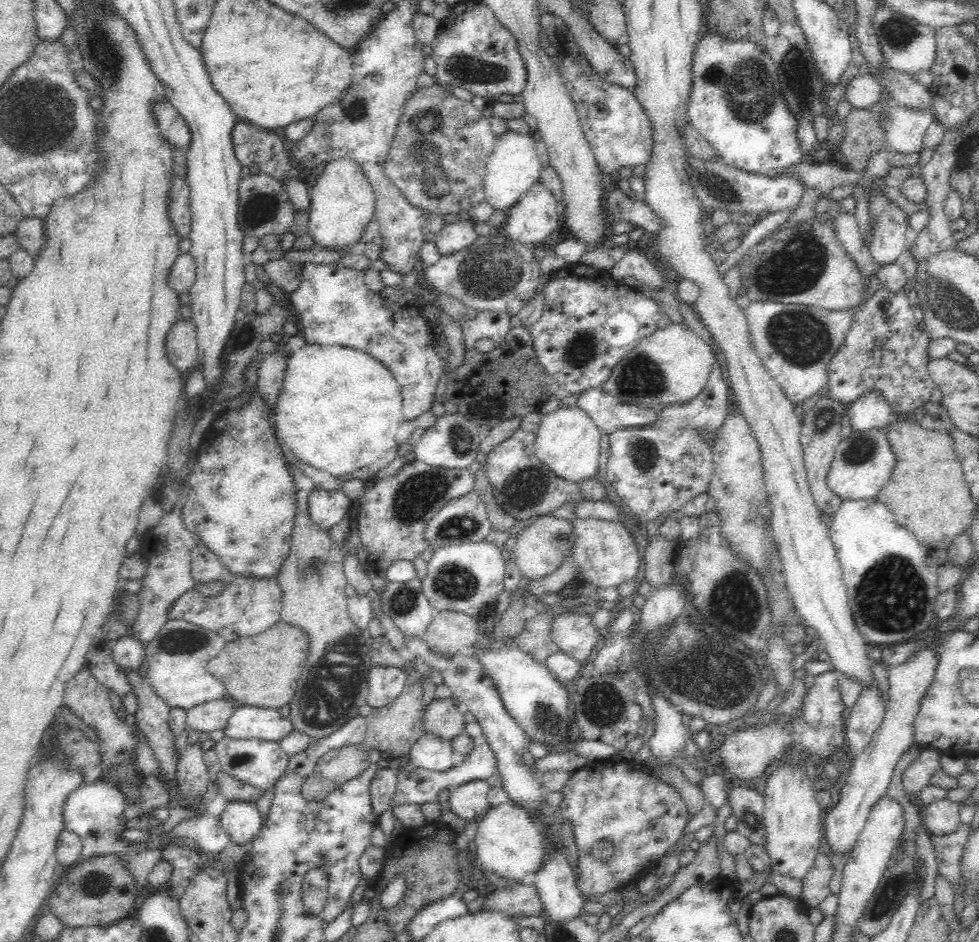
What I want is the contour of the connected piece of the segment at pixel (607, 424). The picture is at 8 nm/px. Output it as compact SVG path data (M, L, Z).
M602 388L584 390L577 397L576 406L584 410L603 435L632 426L655 422L658 412L634 404L622 404L618 398L606 395Z

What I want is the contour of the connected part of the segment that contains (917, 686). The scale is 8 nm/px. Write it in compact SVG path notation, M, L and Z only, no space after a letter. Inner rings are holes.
M924 648L918 654L914 654L914 658L910 658L909 661L887 667L890 700L883 721L873 734L870 744L848 768L838 803L826 811L822 817L823 839L832 850L833 855L851 852L855 848L868 814L870 814L871 806L874 806L874 802L878 798L887 794L896 762L902 756L902 752L912 748L912 742L914 742L912 722L914 722L915 715L918 714L918 702L922 700L922 694L926 692L927 686L930 686L930 680L934 678L934 664L938 662L938 658L939 652L934 652L932 648Z

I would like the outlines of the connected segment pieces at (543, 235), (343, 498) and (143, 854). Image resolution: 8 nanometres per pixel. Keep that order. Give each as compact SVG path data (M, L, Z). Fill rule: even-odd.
M536 182L504 220L501 233L529 247L544 247L546 238L562 228L562 215L552 192Z
M315 488L306 493L310 519L324 530L339 524L351 507L352 500L344 491Z
M98 779L90 784L82 783L74 792L70 793L64 803L62 818L64 819L64 828L77 834L83 842L81 860L86 861L94 856L114 854L130 863L130 870L138 883L137 903L141 904L148 896L148 876L156 863L162 860L164 848L166 846L180 846L182 848L185 846L185 840L174 840L176 844L168 844L170 840L167 840L162 847L154 850L133 850L129 842L120 841L120 834L124 832L127 821L123 816L124 806L126 806L124 795L116 789L116 786Z

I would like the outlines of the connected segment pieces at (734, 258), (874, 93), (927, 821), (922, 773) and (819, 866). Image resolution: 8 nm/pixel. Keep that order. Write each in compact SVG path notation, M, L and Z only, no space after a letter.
M776 211L757 219L752 226L746 229L745 233L742 235L740 246L736 248L736 250L728 253L728 258L719 266L718 271L723 275L725 271L732 270L733 266L748 250L759 243L777 227L784 224L788 216L789 214L786 211Z
M869 73L855 75L844 87L845 99L854 107L868 109L882 99L880 83Z
M940 799L926 805L921 819L927 832L936 836L944 836L956 830L962 822L958 815L961 803L948 799Z
M921 750L920 755L903 772L903 789L909 799L929 785L930 776L940 769L938 760L941 755L937 750Z
M820 852L816 856L812 869L802 881L803 890L800 900L809 907L818 907L831 894L829 884L834 872L831 858Z

